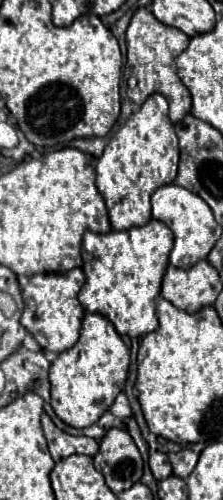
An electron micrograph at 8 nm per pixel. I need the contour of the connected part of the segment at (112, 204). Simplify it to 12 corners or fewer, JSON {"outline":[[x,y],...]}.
{"outline":[[151,94],[95,166],[115,230],[151,220],[178,138]]}

